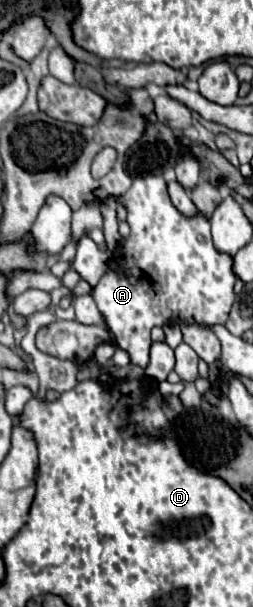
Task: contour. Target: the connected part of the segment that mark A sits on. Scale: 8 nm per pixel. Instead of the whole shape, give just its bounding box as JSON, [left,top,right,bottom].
[93,174,237,368]

